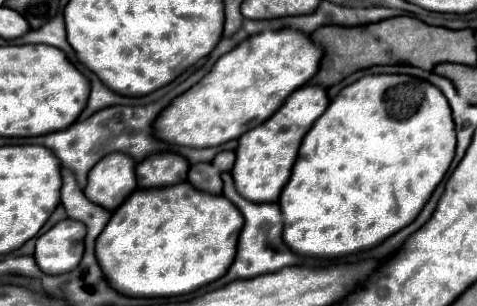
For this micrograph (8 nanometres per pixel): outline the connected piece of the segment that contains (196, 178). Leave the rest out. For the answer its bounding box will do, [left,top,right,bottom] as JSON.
[187,163,223,193]

